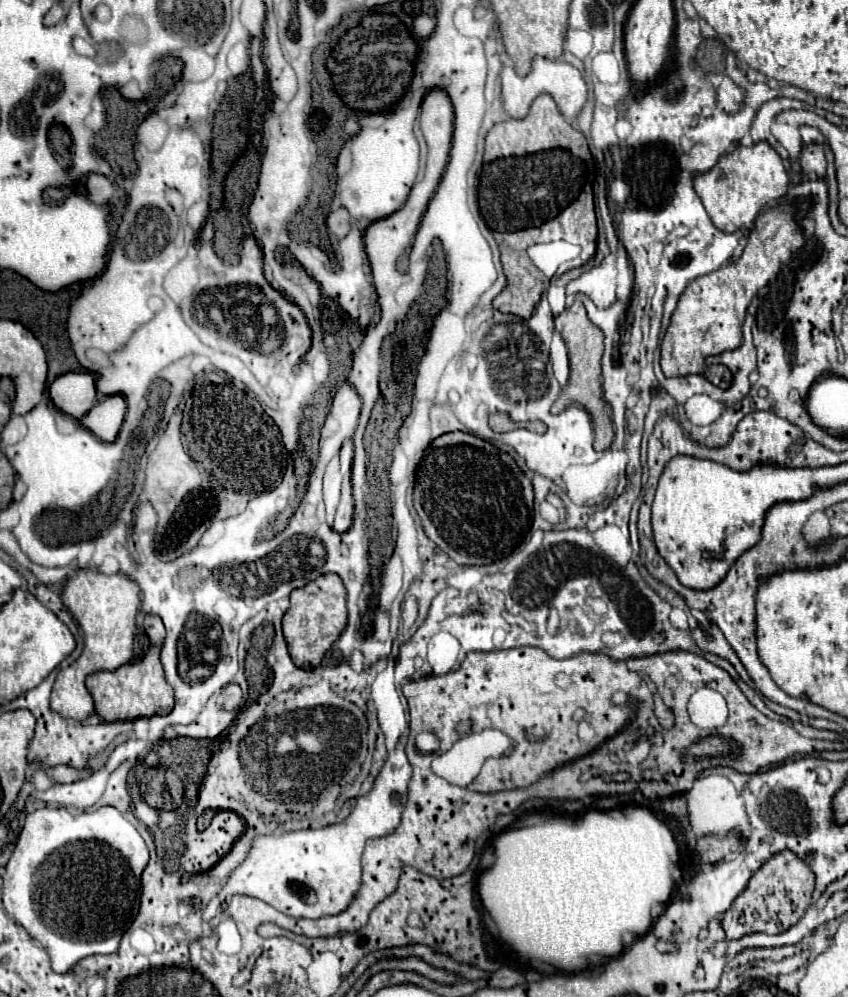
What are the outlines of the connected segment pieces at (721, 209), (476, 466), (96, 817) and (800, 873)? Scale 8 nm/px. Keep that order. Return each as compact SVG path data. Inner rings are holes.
M759 141L751 147L737 147L735 151L723 155L709 171L697 173L693 177L693 189L703 201L713 225L721 231L733 233L739 229L751 229L763 207L785 197L789 189L789 177L777 151L767 141Z
M453 431L437 437L415 473L415 509L427 537L459 565L489 565L509 557L529 535L533 519L533 485L511 455L475 435Z
M103 805L95 811L89 811L89 813L69 813L67 809L63 807L43 807L43 809L37 809L33 813L27 815L27 821L25 821L25 827L21 829L19 833L19 839L17 839L17 845L9 857L9 863L5 867L5 875L3 875L3 907L7 911L7 915L11 919L15 919L17 923L21 923L25 927L25 931L37 939L49 953L49 959L51 959L51 969L55 973L67 973L71 971L83 957L89 957L89 955L95 955L95 953L115 953L119 949L119 941L123 937L123 933L131 927L135 915L139 913L139 897L141 897L141 873L143 869L147 867L149 863L149 851L147 851L147 845L143 841L143 837L139 835L139 831L123 817L121 811L117 811L115 807L111 805ZM35 887L41 887L41 901L35 901L33 895L35 895Z
M779 851L751 875L745 891L731 903L723 915L723 929L727 939L739 939L751 933L783 933L793 927L811 905L811 893L815 887L815 875L803 859L793 851Z

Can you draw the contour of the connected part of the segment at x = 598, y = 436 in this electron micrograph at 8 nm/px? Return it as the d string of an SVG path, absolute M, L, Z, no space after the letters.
M577 299L565 313L560 314L554 320L555 333L559 333L567 345L569 351L569 383L567 387L561 389L559 399L553 403L551 413L557 415L565 407L577 403L585 407L591 417L593 417L593 427L595 427L595 441L593 447L595 451L609 449L613 443L613 421L611 421L611 409L603 403L603 393L601 393L601 355L603 355L603 333L589 321L583 303Z

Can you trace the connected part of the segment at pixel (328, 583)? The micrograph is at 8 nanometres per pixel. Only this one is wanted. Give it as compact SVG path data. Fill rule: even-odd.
M335 573L321 575L309 581L305 587L295 589L291 593L291 607L283 617L283 635L289 647L289 655L297 667L301 669L317 667L323 655L345 631L345 625L347 625L345 597L347 597L347 591L343 587L343 581Z

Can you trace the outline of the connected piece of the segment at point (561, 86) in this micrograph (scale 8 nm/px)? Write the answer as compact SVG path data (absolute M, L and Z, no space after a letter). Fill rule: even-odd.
M535 57L533 59L533 67L531 73L525 77L519 77L515 73L515 69L511 67L503 67L501 71L501 101L505 111L511 115L508 119L523 119L529 111L529 105L533 105L533 99L539 97L541 93L549 93L553 95L555 103L559 105L559 111L563 113L565 119L573 119L581 113L585 101L587 101L587 85L579 73L579 69L575 69L571 63L557 59L557 61L549 61L543 57Z

